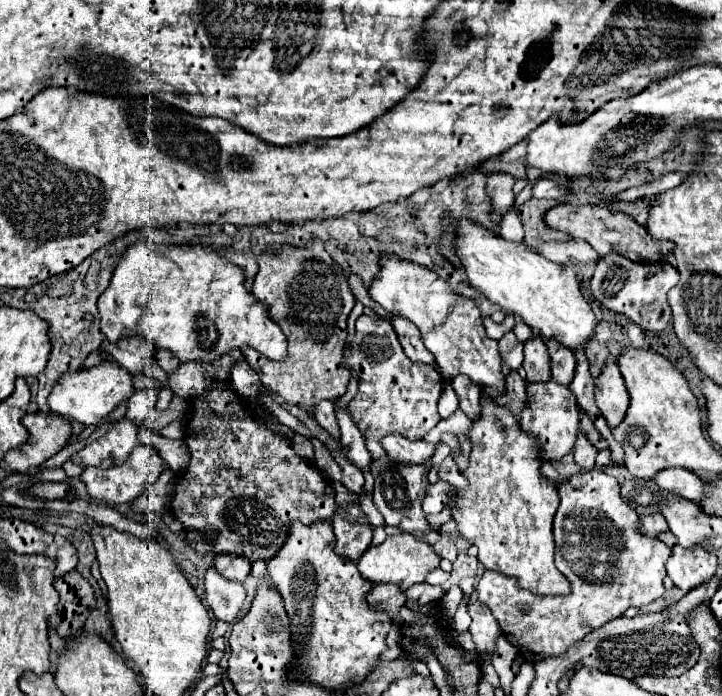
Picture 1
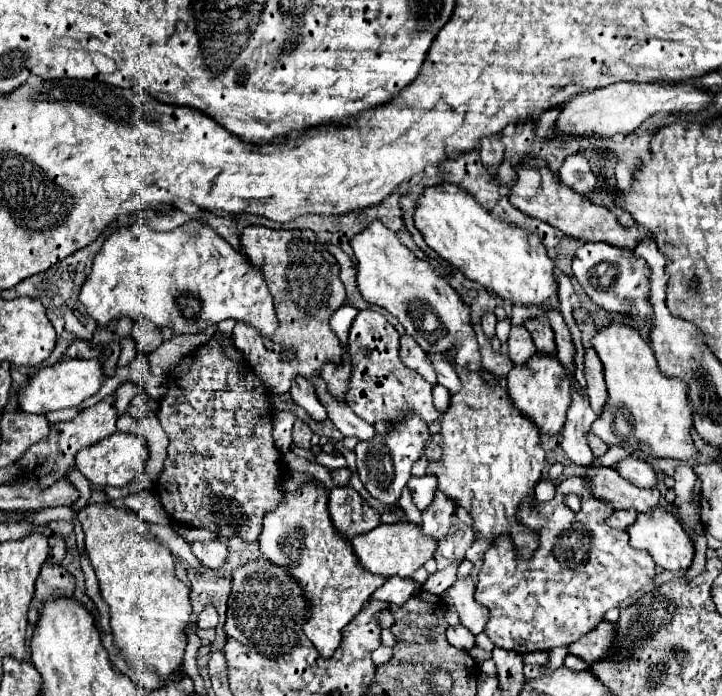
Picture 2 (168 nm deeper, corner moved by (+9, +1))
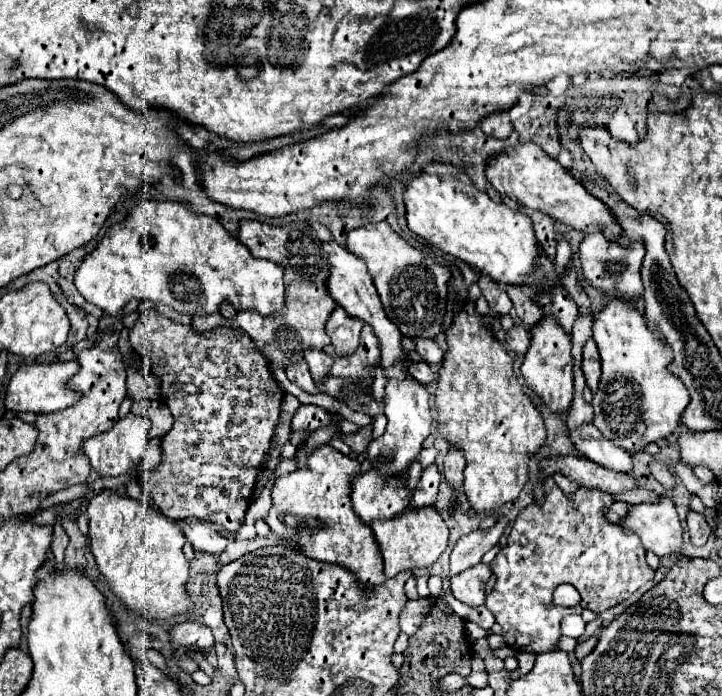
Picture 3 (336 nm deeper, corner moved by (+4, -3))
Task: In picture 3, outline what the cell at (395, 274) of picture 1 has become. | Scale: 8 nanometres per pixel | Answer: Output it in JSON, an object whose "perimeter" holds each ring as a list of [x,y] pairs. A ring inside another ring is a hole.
{"perimeter":[[[386,221],[352,229],[346,237],[346,249],[366,261],[386,317],[402,331],[402,335],[434,339],[436,329],[442,329],[446,313],[446,279],[450,279],[448,267],[438,263],[428,265],[422,251],[408,245]]]}

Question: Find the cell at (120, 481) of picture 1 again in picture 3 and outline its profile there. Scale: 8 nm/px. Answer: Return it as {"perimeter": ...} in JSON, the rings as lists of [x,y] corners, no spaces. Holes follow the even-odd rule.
{"perimeter":[[[128,413],[110,431],[104,431],[104,433],[98,433],[94,437],[84,439],[82,451],[88,455],[92,467],[102,477],[116,477],[116,475],[126,473],[134,463],[140,461],[140,457],[146,449],[146,443],[148,443],[148,433],[150,433],[150,419],[146,415]]]}

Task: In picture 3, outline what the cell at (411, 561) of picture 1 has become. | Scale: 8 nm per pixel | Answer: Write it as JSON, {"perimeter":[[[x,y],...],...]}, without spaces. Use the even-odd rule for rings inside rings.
{"perimeter":[[[434,507],[410,509],[390,521],[374,521],[370,525],[384,557],[384,575],[394,577],[400,571],[430,567],[448,545],[448,527]]]}

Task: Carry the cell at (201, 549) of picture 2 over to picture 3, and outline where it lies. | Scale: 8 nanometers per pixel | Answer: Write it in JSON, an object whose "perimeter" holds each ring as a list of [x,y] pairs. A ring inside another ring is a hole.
{"perimeter":[[[186,523],[184,525],[186,539],[194,545],[196,551],[208,551],[208,553],[220,553],[226,549],[228,539],[222,537],[212,523]]]}

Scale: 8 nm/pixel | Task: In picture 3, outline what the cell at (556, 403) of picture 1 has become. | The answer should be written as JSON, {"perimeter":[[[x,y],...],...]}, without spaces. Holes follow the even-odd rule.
{"perimeter":[[[544,315],[542,321],[538,321],[536,327],[532,327],[532,343],[528,353],[524,355],[524,363],[520,367],[522,377],[526,385],[540,395],[544,405],[548,405],[554,413],[566,413],[570,409],[570,401],[574,397],[574,385],[572,385],[572,369],[574,369],[574,357],[572,357],[572,339],[570,333],[566,333],[556,317]]]}

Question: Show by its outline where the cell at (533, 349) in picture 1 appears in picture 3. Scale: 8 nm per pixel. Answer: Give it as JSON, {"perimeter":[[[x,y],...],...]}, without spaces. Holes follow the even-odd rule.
{"perimeter":[[[514,325],[510,331],[506,331],[506,343],[512,351],[516,351],[518,355],[524,355],[530,347],[530,333],[526,327],[522,325]]]}

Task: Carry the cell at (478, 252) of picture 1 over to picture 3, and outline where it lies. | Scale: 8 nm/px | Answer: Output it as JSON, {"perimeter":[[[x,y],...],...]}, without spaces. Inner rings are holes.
{"perimeter":[[[430,161],[418,177],[410,179],[404,187],[404,205],[406,205],[406,221],[408,229],[416,235],[424,237],[428,243],[440,247],[442,251],[462,259],[470,267],[474,267],[478,273],[490,275],[498,285],[522,285],[524,279],[534,271],[534,261],[538,255],[538,243],[534,237],[532,221],[528,215],[524,215],[518,209],[510,209],[504,203],[494,203],[486,191],[480,191],[464,169],[442,163],[442,161]]]}

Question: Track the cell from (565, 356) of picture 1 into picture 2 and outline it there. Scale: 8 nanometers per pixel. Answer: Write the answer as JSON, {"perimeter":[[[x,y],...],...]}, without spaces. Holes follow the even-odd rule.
{"perimeter":[[[531,319],[531,321],[525,323],[525,329],[529,329],[529,333],[533,335],[533,341],[535,341],[535,347],[537,347],[539,355],[553,357],[557,353],[555,351],[553,329],[545,319]]]}

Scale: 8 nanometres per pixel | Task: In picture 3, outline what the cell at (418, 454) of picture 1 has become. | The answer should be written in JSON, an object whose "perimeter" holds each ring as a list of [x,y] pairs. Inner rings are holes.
{"perimeter":[[[306,349],[304,359],[306,359],[308,367],[310,367],[310,373],[312,373],[314,381],[324,379],[328,369],[330,369],[330,365],[334,363],[334,359],[330,355],[326,355],[324,351],[318,351],[318,349]]]}

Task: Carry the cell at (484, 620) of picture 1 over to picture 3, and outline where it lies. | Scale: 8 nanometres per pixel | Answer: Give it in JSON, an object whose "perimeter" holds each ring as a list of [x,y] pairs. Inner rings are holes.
{"perimeter":[[[478,563],[458,575],[450,577],[450,585],[452,585],[452,595],[462,601],[468,603],[472,607],[478,607],[484,603],[486,599],[486,581],[490,579],[492,571],[486,563]]]}

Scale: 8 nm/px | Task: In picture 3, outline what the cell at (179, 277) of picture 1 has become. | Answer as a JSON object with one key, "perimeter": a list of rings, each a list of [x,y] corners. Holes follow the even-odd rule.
{"perimeter":[[[141,199],[124,221],[114,223],[98,241],[96,249],[88,253],[74,275],[76,289],[96,307],[108,315],[116,315],[132,297],[164,303],[180,313],[200,315],[216,313],[222,301],[234,303],[236,309],[258,309],[262,315],[274,315],[284,303],[284,267],[250,255],[250,249],[230,235],[218,219],[194,213],[180,201]]]}

